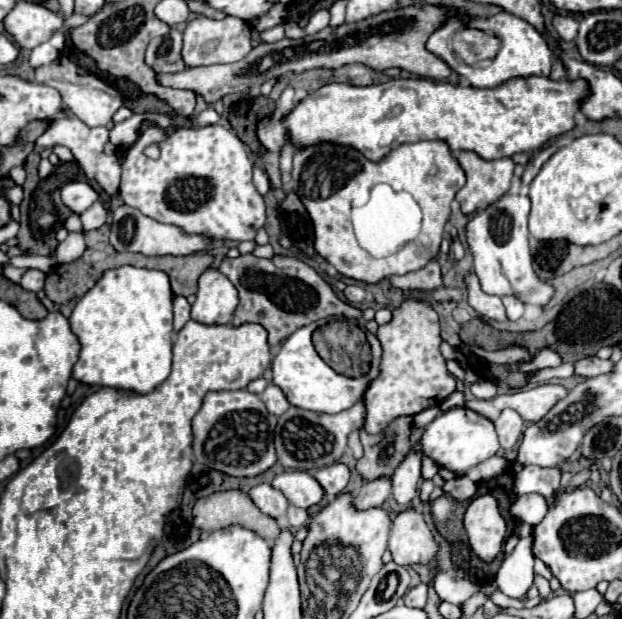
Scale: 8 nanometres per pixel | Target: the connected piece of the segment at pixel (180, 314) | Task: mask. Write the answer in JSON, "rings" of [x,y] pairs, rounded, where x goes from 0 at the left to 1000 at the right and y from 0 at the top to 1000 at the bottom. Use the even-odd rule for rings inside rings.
{"rings":[[[296,478],[280,481],[280,536],[289,536],[289,530],[305,517],[305,491]]]}

